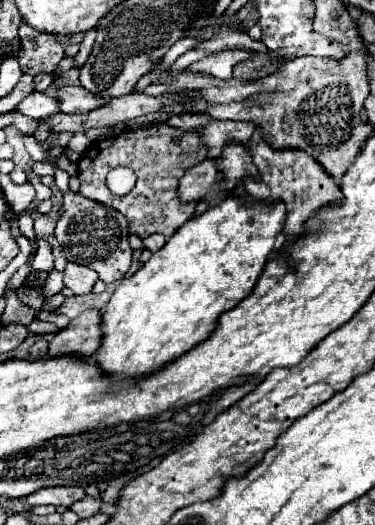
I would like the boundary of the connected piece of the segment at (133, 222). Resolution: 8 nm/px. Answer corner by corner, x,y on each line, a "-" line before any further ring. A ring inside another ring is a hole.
155,124
155,126
147,126
147,128
139,128
139,130
123,130
121,134
117,136
111,136
107,140
101,140
101,142
93,142
91,148
85,152
85,156
81,158
79,162
79,180
81,180
81,194
85,198
91,198
91,200
97,200
101,204
107,204
111,208
117,208
129,222
129,232
131,234
137,234
141,238
147,238
149,234
163,234
163,236
173,236
195,212
195,206
197,202
191,202
191,204
183,204
179,198
177,198
177,184
181,180
181,176
185,174
185,170
197,162
201,162
205,158
205,146
201,142
201,136
197,130
177,130
177,128
171,128
167,124
-
171,138
181,138
179,144
175,144
-
115,166
127,166
131,168
135,174
137,174
137,184
135,188
127,194
127,196
115,196
111,194
111,190
107,188
105,184
105,178
107,178
107,172

